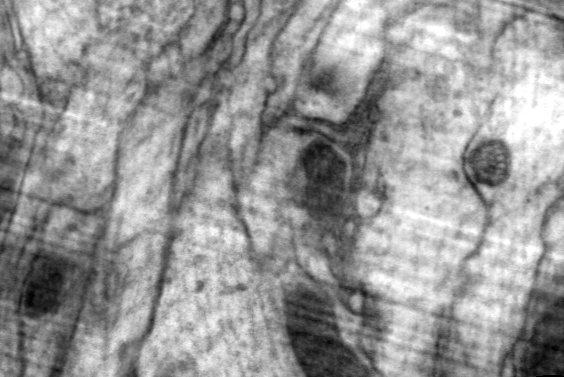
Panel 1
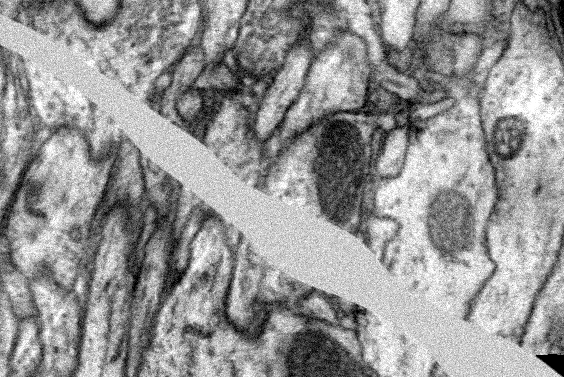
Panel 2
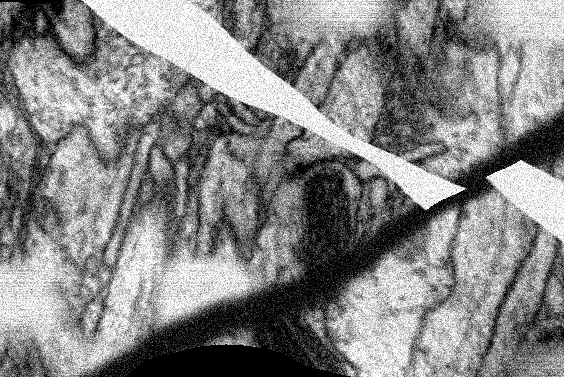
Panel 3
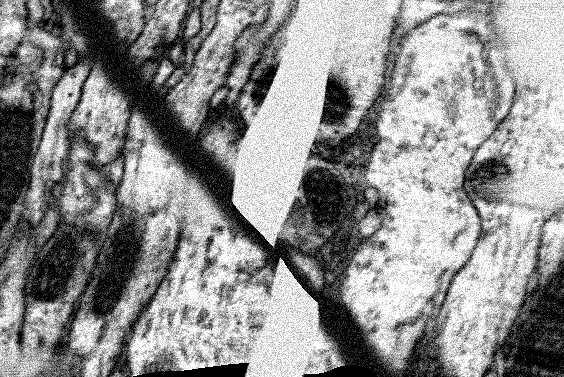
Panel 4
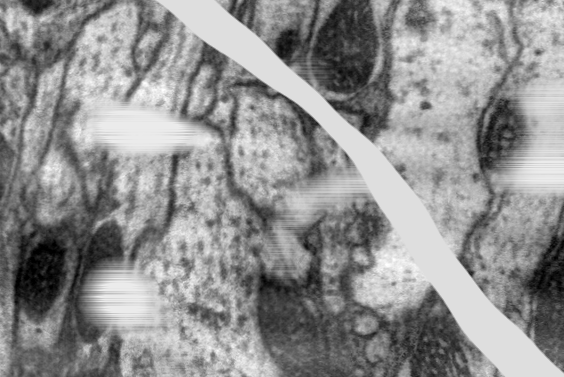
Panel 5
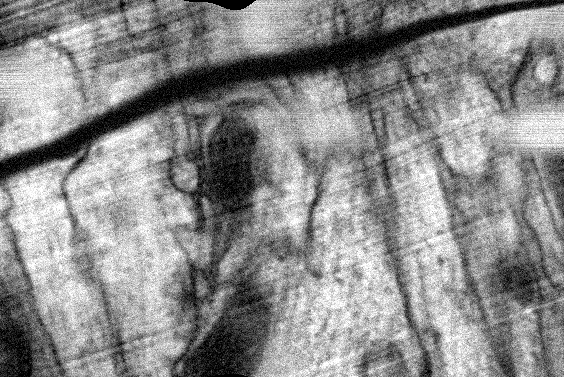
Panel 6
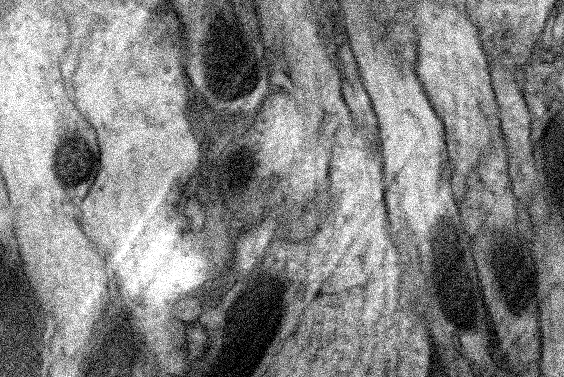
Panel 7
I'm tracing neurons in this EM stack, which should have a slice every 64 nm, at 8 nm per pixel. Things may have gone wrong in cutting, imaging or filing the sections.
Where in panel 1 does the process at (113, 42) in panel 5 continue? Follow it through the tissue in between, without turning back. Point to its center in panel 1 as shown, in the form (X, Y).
(81, 150)

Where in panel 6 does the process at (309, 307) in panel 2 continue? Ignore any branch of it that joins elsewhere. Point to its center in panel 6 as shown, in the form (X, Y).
(240, 252)

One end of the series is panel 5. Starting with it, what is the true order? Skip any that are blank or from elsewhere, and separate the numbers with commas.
5, 7, 4, 1, 6, 3, 2

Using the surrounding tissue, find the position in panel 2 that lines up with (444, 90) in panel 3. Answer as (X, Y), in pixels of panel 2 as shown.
(433, 54)

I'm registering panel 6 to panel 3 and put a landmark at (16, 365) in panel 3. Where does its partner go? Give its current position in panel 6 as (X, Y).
(534, 282)

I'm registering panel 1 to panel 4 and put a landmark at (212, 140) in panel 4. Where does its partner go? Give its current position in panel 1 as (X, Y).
(277, 125)

